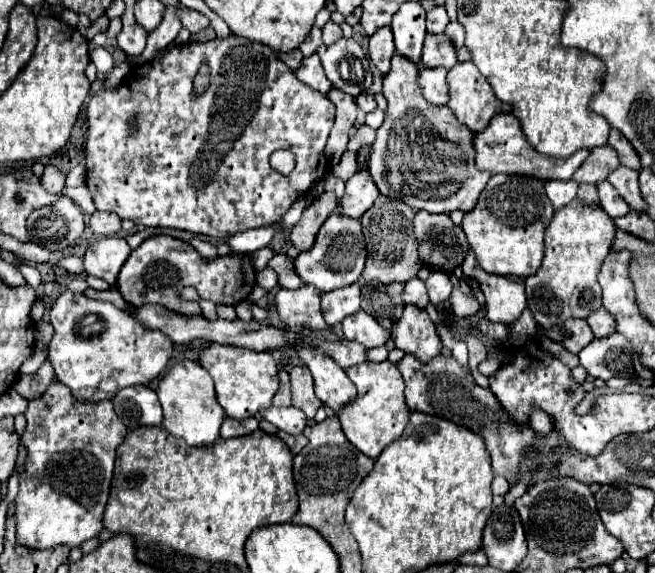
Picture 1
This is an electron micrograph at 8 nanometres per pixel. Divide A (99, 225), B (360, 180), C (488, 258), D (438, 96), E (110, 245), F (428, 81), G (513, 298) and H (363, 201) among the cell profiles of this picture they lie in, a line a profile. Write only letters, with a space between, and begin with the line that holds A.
A
B H
C
D F
E
G

